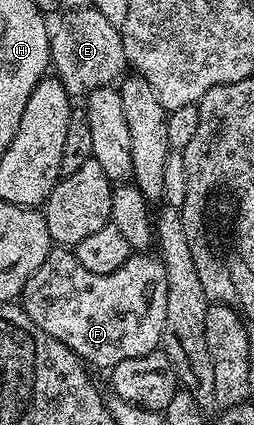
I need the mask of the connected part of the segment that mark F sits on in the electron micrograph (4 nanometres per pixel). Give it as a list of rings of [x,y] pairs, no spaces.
[[[63,247],[52,248],[51,254],[33,271],[21,294],[21,307],[53,339],[65,343],[88,366],[110,371],[125,359],[137,359],[160,348],[165,327],[167,276],[163,262],[155,255],[133,255],[117,271],[109,275],[93,275],[77,263],[74,252]]]

